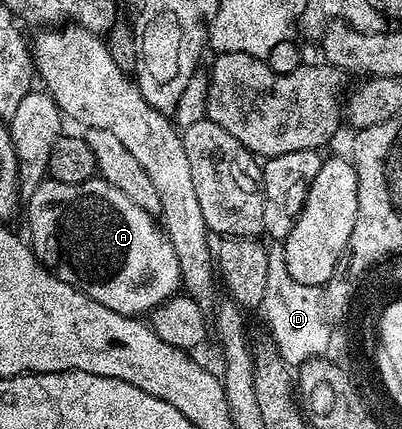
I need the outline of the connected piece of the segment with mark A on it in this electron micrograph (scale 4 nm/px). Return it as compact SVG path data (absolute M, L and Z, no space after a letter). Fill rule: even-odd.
M44 179L27 201L27 229L31 232L29 244L35 258L54 275L79 289L89 299L109 307L126 317L150 314L162 301L180 292L181 267L177 263L177 251L155 221L130 197L107 181L92 179L85 183L61 183Z

